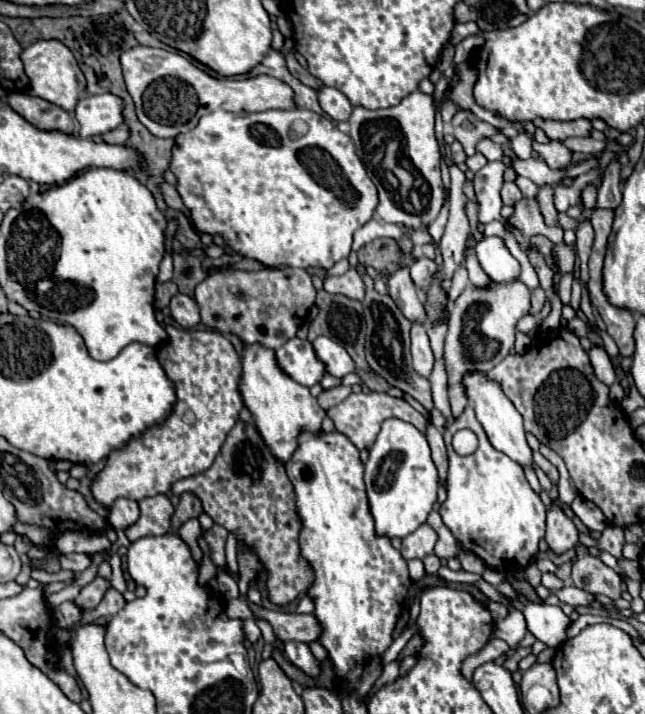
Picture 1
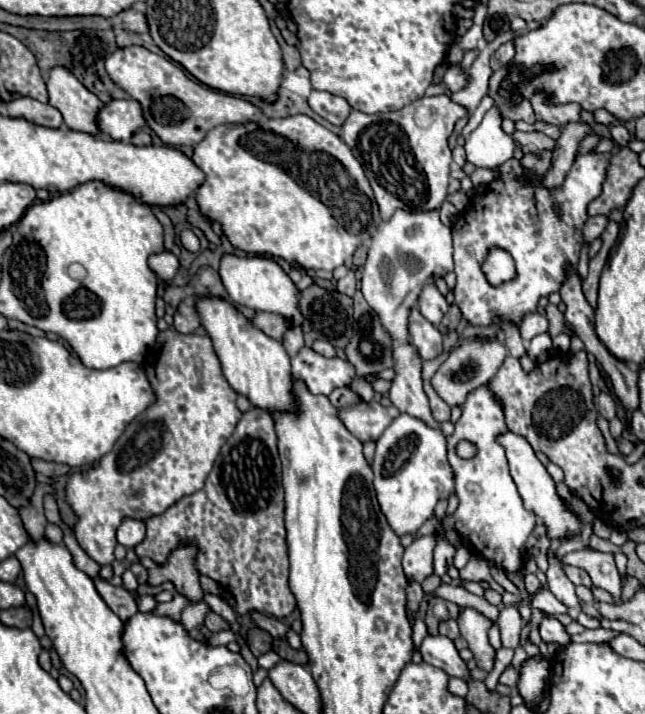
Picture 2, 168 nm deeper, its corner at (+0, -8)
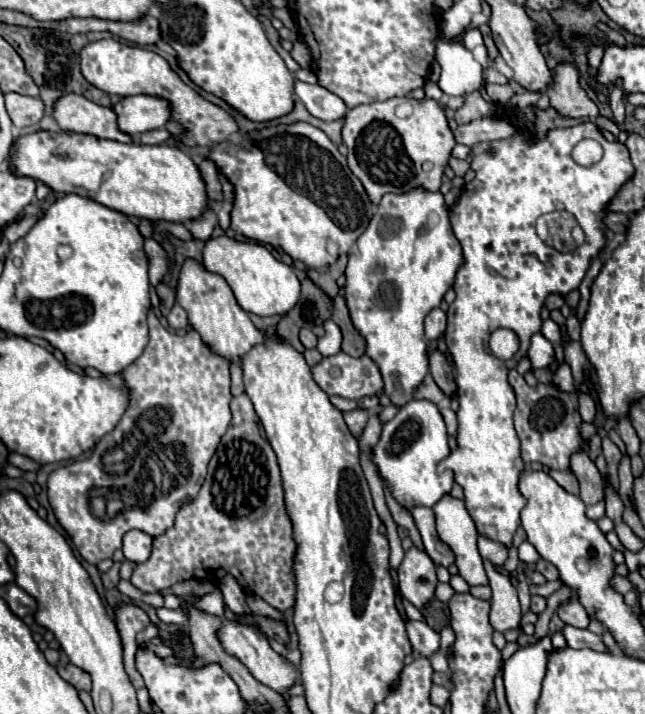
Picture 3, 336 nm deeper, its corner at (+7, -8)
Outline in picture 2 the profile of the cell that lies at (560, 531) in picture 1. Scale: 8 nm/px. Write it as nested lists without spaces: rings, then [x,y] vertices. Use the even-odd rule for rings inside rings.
[[[549,553],[549,569],[547,569],[547,587],[549,591],[565,605],[569,611],[581,609],[581,599],[575,595],[575,585],[563,573],[563,563]]]

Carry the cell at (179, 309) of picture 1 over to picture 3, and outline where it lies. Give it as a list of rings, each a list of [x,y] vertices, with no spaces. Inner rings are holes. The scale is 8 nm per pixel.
[[[176,303],[174,307],[172,307],[172,311],[168,313],[168,325],[172,327],[172,329],[186,329],[188,327],[188,319],[186,319],[186,311]]]

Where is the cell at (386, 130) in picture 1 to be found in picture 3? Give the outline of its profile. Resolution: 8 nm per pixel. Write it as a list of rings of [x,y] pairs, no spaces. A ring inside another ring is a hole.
[[[394,97],[384,103],[348,109],[342,127],[342,141],[348,147],[348,167],[362,181],[374,205],[378,205],[386,193],[408,193],[412,189],[438,191],[444,167],[456,145],[440,103],[434,99],[410,97]],[[400,103],[410,103],[414,109],[412,115],[396,117],[396,107]],[[420,107],[424,113],[420,113]]]

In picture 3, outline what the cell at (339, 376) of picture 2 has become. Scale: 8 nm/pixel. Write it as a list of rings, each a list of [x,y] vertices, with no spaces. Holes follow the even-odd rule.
[[[340,351],[332,357],[324,357],[312,367],[312,377],[328,395],[340,395],[358,401],[366,395],[382,393],[378,365],[368,355],[354,359]]]

